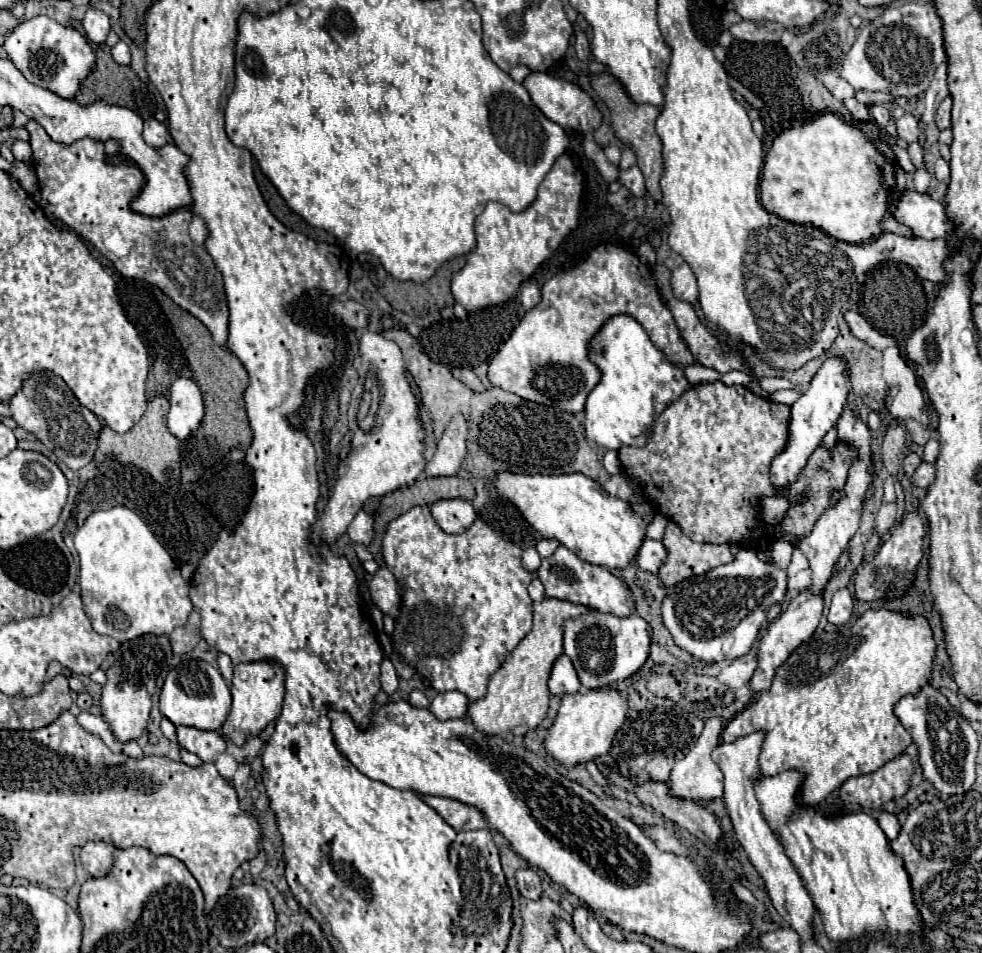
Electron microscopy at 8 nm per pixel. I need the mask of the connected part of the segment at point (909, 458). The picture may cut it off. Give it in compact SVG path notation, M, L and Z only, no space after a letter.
M907 452L903 458L903 470L907 476L911 476L911 472L915 472L915 468L921 464L921 456L915 452Z

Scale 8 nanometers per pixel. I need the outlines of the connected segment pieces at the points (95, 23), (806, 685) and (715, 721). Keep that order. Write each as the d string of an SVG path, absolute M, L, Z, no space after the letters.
M89 8L85 12L85 18L83 18L83 28L85 28L85 34L91 42L103 44L107 40L109 30L111 30L109 28L109 16L103 10Z
M885 608L867 610L855 622L851 634L853 636L845 636L845 632L841 630L811 636L777 670L773 686L765 690L757 702L753 702L731 722L727 722L723 730L723 742L731 742L755 730L767 730L759 756L761 774L775 776L789 768L801 770L805 774L805 782L799 802L805 802L809 806L821 804L847 778L879 770L913 742L909 732L893 714L893 708L903 696L919 694L931 678L935 640L925 616L901 614Z
M709 718L705 722L705 728L703 728L703 734L699 736L697 744L689 750L689 754L679 760L673 770L671 770L671 778L669 778L669 794L671 796L677 796L677 798L683 798L683 800L691 800L691 802L699 802L699 800L715 800L715 798L721 798L723 796L723 774L719 770L719 766L711 760L711 750L719 744L719 736L721 736L721 730L723 730L723 722L719 718Z

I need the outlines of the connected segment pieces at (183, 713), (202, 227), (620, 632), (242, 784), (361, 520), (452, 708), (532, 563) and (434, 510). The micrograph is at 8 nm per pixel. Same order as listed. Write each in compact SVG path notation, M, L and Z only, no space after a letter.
M185 660L175 666L163 684L159 698L161 714L175 726L193 726L199 730L219 730L231 710L231 692L221 672L203 660Z
M193 214L193 220L191 220L191 224L189 224L189 236L191 236L191 240L193 240L195 244L199 244L199 246L203 246L205 240L207 240L207 236L209 236L207 224L205 224L205 220L203 220L199 214Z
M587 612L563 622L563 652L571 658L579 682L589 690L607 688L639 672L649 656L651 626L637 614L617 618L613 614Z
M243 762L243 764L237 768L235 776L233 776L233 786L235 786L235 790L239 792L239 798L241 798L241 800L245 798L245 790L247 790L247 780L249 780L249 776L251 776L251 764L249 764L249 762Z
M361 510L355 520L351 522L349 530L347 530L351 542L357 542L357 544L363 544L363 546L369 546L375 532L373 532L373 516L365 510Z
M443 692L437 694L429 706L431 714L439 720L451 720L451 718L465 718L467 714L467 696L461 692Z
M527 548L523 552L523 568L527 572L535 572L539 568L539 564L541 564L541 556L537 554L537 550L535 548Z
M439 500L435 504L431 504L431 514L435 518L435 522L439 524L439 528L447 534L461 534L465 532L473 520L477 518L473 506L469 500Z

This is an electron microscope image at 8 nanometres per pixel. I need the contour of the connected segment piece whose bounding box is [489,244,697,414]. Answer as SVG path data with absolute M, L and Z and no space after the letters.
M615 244L597 246L589 254L589 260L581 262L573 270L561 272L561 274L553 276L551 280L547 280L545 286L541 288L541 296L543 296L541 302L523 316L519 326L513 330L511 338L491 358L489 380L493 386L513 392L525 400L553 406L555 410L565 410L565 412L573 412L573 414L583 412L589 392L601 380L601 370L589 360L589 342L603 328L603 324L617 314L633 316L645 328L645 332L651 336L651 342L677 368L683 370L685 366L697 364L695 356L689 352L685 340L681 338L681 332L673 320L673 314L669 312L669 308L663 304L663 300L659 296L651 268L647 264L643 264L633 252L629 252L621 246L615 246Z

